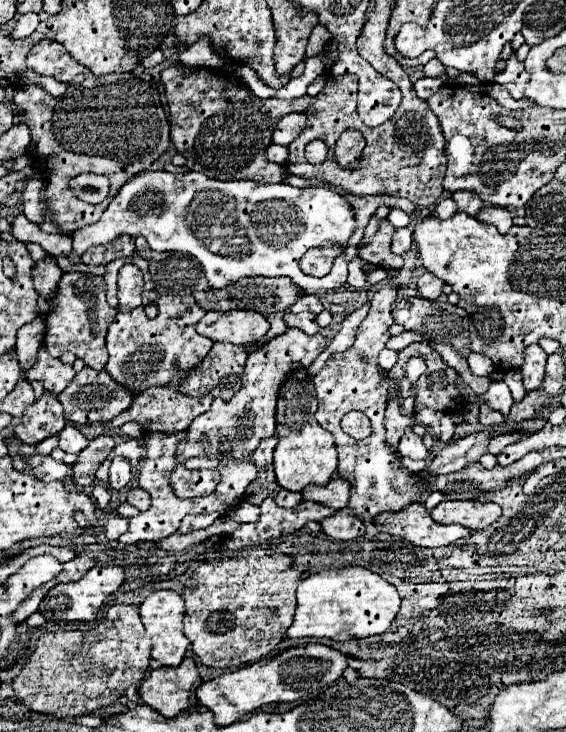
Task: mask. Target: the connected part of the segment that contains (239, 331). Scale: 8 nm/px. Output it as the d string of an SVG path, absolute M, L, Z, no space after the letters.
M208 311L196 325L196 331L212 341L248 345L260 341L268 333L270 323L256 311Z

